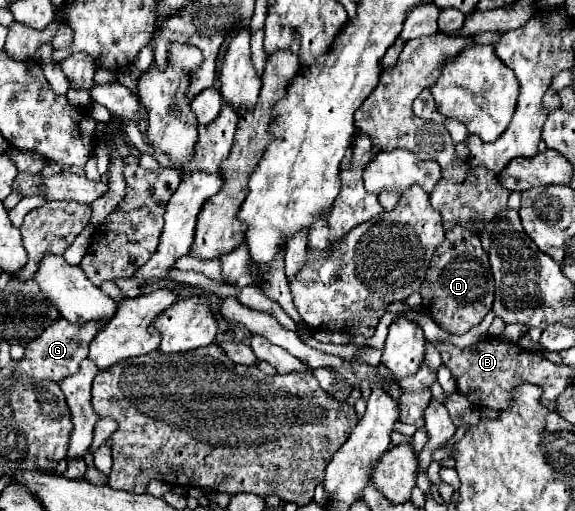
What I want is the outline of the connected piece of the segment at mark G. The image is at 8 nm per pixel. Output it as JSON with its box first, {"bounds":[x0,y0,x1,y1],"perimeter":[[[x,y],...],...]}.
{"bounds":[16,318,98,382],"perimeter":[[[60,318],[50,328],[46,328],[46,332],[42,332],[40,338],[32,340],[26,346],[26,356],[18,362],[16,372],[24,372],[32,380],[48,378],[48,380],[60,382],[62,378],[72,376],[72,374],[78,372],[80,362],[88,356],[88,346],[90,346],[90,340],[94,340],[96,332],[98,332],[98,326],[92,324],[92,322],[76,326],[76,324],[70,324],[68,320]]]}

